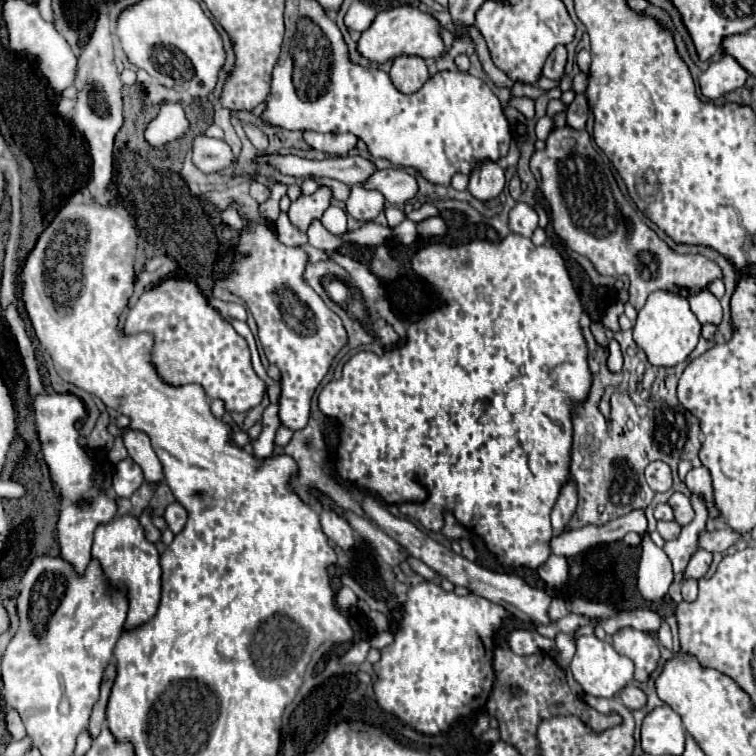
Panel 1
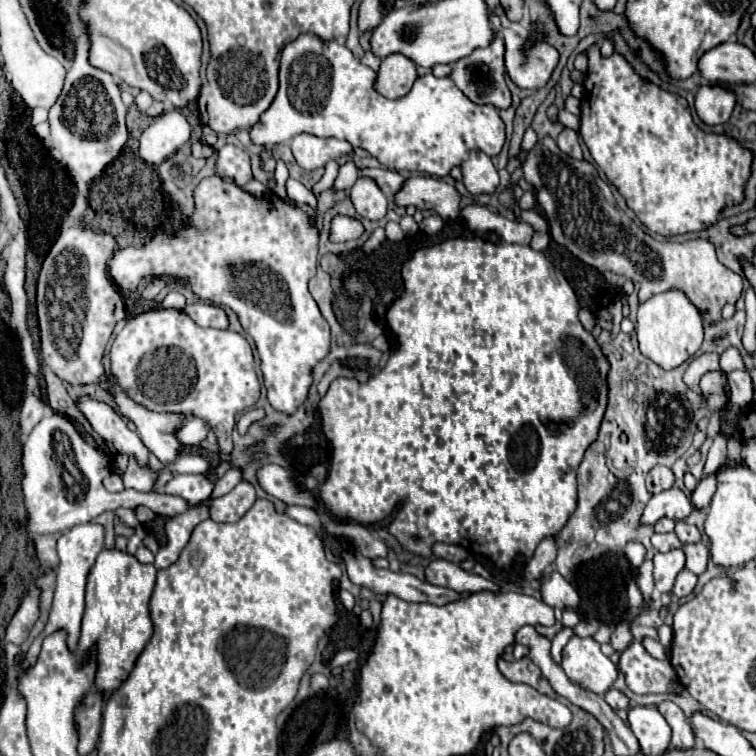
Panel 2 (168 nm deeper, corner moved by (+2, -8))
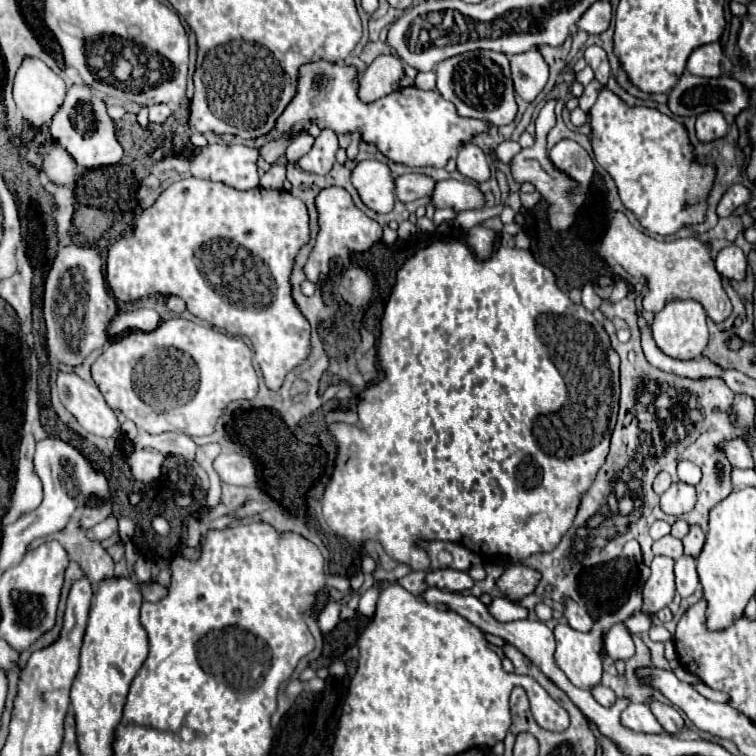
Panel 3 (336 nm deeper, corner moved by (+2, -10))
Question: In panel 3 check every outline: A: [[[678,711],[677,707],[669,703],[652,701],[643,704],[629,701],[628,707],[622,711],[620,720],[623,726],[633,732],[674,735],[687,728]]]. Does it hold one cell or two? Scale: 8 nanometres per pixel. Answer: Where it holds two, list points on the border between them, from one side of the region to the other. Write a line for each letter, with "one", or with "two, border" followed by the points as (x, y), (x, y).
A: two, border (649, 703), (649, 709), (665, 732)

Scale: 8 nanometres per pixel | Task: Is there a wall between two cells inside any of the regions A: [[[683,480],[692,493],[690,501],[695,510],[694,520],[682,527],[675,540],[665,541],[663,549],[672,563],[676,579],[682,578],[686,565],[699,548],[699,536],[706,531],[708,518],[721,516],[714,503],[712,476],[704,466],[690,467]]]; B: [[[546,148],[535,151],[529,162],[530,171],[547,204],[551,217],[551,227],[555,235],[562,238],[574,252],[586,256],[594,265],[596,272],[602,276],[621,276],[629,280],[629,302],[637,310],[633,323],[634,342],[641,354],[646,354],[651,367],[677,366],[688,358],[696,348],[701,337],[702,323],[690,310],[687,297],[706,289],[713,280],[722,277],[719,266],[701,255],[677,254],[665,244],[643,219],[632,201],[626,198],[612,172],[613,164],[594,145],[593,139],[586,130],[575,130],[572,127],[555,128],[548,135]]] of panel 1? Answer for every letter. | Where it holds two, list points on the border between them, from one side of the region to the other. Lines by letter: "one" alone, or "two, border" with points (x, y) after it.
A: two, border (692, 495), (698, 496), (704, 503), (709, 517)
B: two, border (686, 297), (664, 289), (657, 289), (647, 296), (641, 308), (637, 310)

